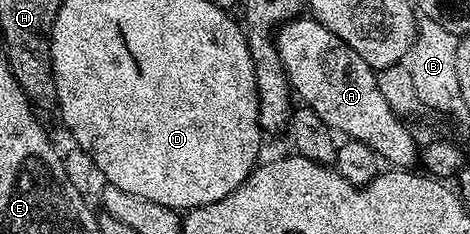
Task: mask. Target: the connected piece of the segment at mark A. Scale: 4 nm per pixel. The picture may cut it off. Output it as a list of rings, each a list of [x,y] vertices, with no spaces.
[[[297,18],[280,25],[274,36],[276,49],[286,66],[293,93],[331,130],[349,140],[366,142],[385,165],[408,170],[417,163],[418,143],[405,121],[390,108],[378,90],[376,72],[342,38],[311,18]]]

